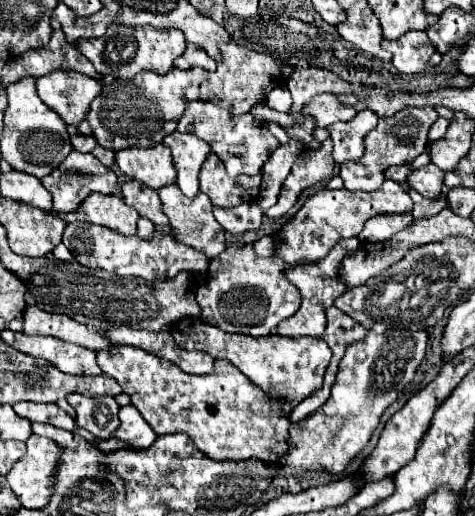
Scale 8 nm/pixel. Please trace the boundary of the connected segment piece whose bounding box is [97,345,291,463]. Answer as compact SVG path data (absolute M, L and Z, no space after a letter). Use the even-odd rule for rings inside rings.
M113 345L109 351L97 353L97 363L103 373L113 377L123 387L123 393L131 397L131 405L139 409L155 435L185 431L199 447L199 451L203 451L203 455L213 461L261 459L269 463L275 461L279 455L285 455L289 447L289 419L283 415L275 415L275 403L271 403L271 399L267 399L267 395L263 395L263 391L259 391L255 383L251 383L241 371L235 371L235 367L231 367L231 363L227 363L225 359L215 359L215 371L211 375L187 375L173 363L155 359L153 355L147 355L135 347Z

